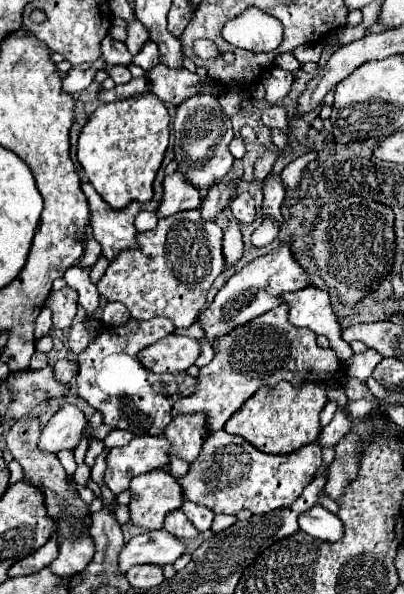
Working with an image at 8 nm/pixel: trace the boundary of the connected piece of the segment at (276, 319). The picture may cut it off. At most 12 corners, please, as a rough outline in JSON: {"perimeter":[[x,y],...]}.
{"perimeter":[[280,305],[214,343],[172,417],[208,433],[260,385],[342,383],[346,365]]}

